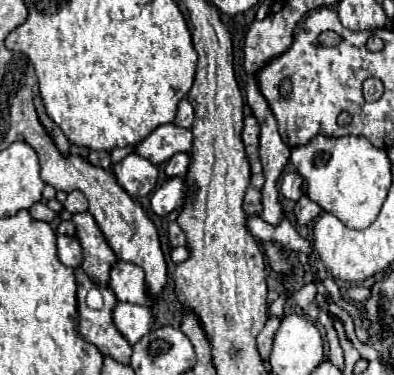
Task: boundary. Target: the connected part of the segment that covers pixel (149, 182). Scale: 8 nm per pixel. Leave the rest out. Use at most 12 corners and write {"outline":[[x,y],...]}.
{"outline":[[128,154],[114,166],[118,184],[132,196],[148,196],[158,170]]}

